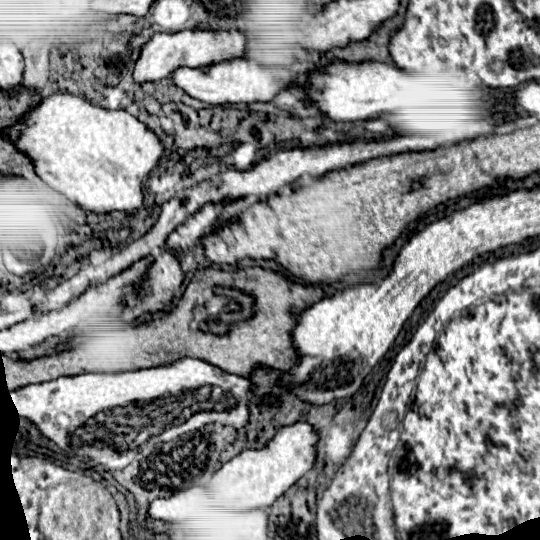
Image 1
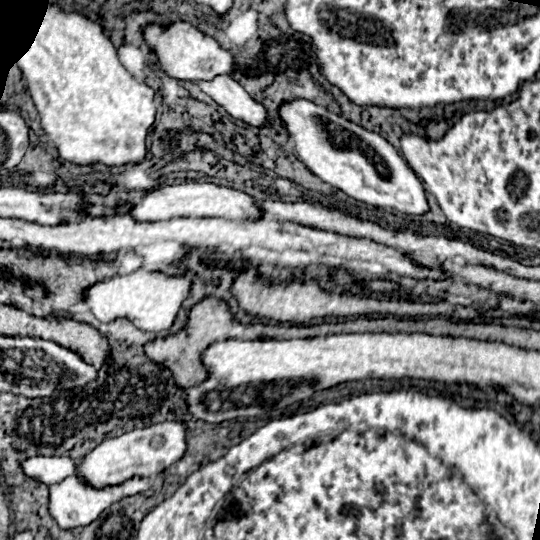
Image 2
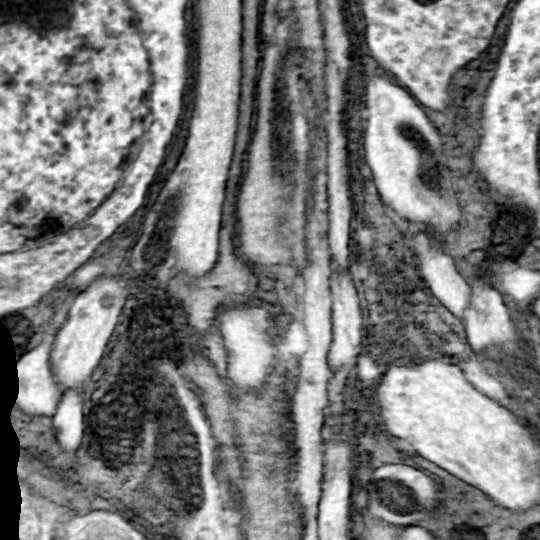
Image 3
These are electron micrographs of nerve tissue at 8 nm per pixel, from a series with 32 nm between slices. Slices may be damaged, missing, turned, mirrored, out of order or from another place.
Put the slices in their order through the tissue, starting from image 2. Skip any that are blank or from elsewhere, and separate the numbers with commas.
2, 3, 1

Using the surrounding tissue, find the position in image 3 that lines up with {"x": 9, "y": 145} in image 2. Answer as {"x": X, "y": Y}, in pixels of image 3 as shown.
{"x": 400, "y": 481}

